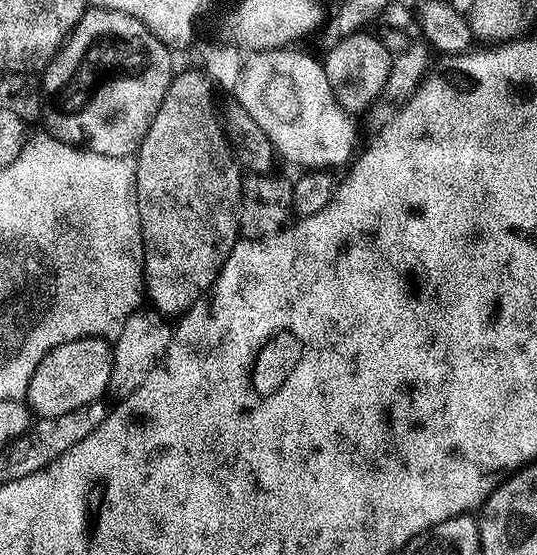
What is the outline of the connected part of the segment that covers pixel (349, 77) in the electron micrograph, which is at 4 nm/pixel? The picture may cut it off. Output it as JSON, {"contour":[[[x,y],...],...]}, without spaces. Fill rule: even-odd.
{"contour":[[[372,32],[351,34],[342,39],[338,44],[327,47],[328,55],[322,58],[322,65],[326,72],[326,80],[334,94],[334,100],[349,114],[359,115],[359,110],[364,110],[372,101],[379,99],[384,92],[384,86],[390,76],[393,51],[388,51]]]}

